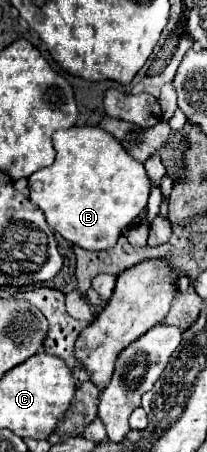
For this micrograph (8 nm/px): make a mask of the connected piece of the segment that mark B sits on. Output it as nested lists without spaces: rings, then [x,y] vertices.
[[[99,126],[57,130],[51,140],[57,152],[55,162],[31,174],[29,200],[43,210],[47,224],[67,242],[85,250],[113,248],[119,236],[133,226],[147,208],[151,180],[145,166],[129,156],[127,150]]]

